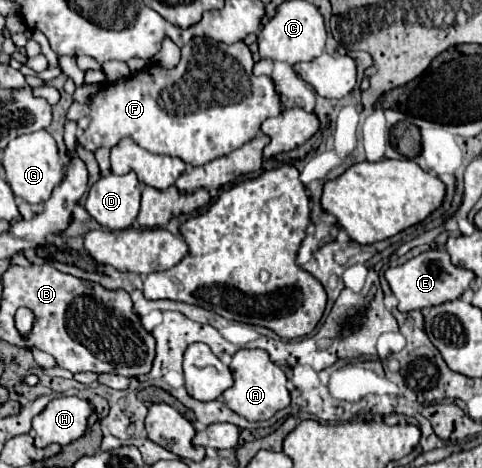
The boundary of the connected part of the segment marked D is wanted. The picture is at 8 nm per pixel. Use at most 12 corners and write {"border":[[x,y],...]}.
{"border":[[133,171],[103,175],[85,207],[111,231],[133,225],[141,183]]}

